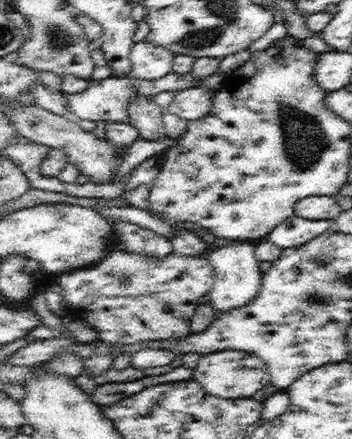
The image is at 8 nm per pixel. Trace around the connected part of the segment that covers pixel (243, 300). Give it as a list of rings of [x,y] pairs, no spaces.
[[[236,240],[233,245],[213,246],[207,257],[217,268],[217,282],[208,300],[217,307],[219,312],[227,312],[245,306],[263,290],[265,273],[261,270],[261,260],[257,258],[257,241]]]

